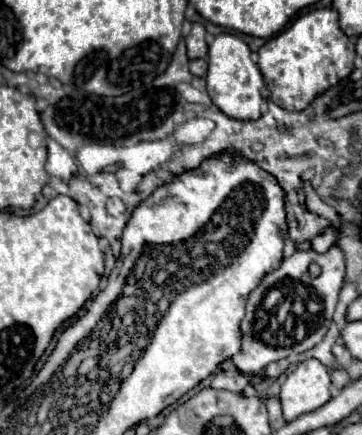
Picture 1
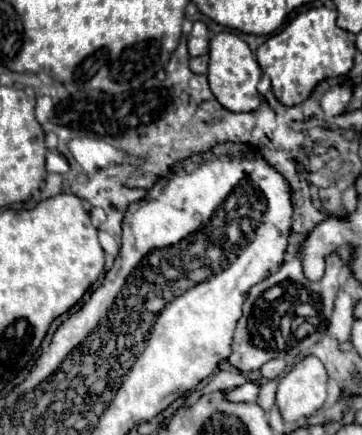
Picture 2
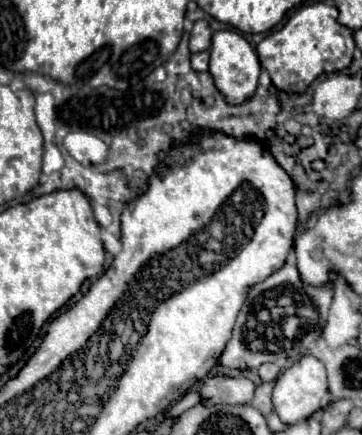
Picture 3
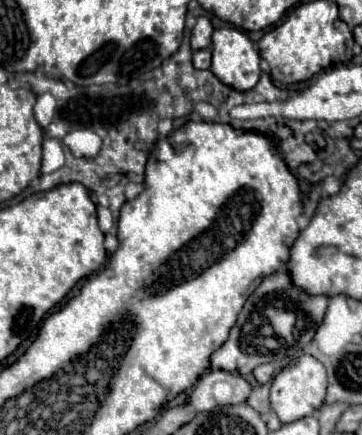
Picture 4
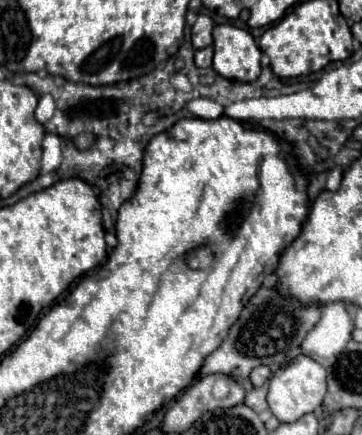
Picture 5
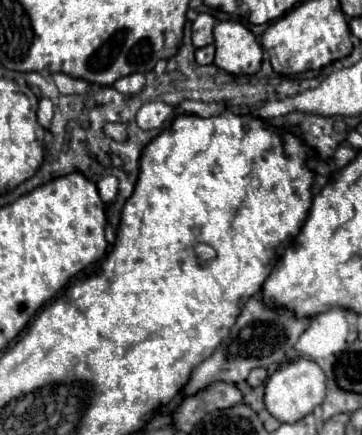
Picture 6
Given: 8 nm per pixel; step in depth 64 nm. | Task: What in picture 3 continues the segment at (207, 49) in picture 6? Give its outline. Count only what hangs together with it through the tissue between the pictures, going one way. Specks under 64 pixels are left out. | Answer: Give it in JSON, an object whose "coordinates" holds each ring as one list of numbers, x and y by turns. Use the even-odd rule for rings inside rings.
{"coordinates":[[196,52,192,54,192,68,198,72,208,70,208,60,210,60,210,52]]}

